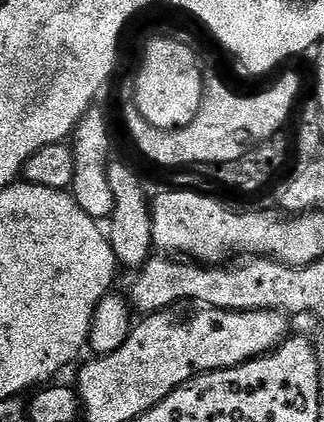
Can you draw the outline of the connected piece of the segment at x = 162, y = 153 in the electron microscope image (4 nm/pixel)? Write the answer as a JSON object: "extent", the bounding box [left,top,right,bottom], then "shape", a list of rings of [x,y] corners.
{"extent":[122,68,302,168],"shape":[[[209,68],[202,71],[202,103],[196,112],[196,116],[178,130],[165,130],[156,128],[144,120],[140,108],[133,100],[126,100],[122,106],[122,118],[126,121],[126,130],[130,133],[130,138],[134,141],[134,146],[150,162],[155,162],[158,166],[210,166],[217,168],[228,160],[237,160],[244,156],[252,148],[256,148],[264,140],[268,140],[273,134],[279,133],[283,129],[282,125],[290,118],[290,113],[294,110],[294,105],[299,105],[298,93],[302,90],[302,82],[294,74],[277,75],[278,82],[271,84],[267,90],[262,90],[259,94],[237,94],[234,90],[226,87],[226,82],[214,70]]]}

